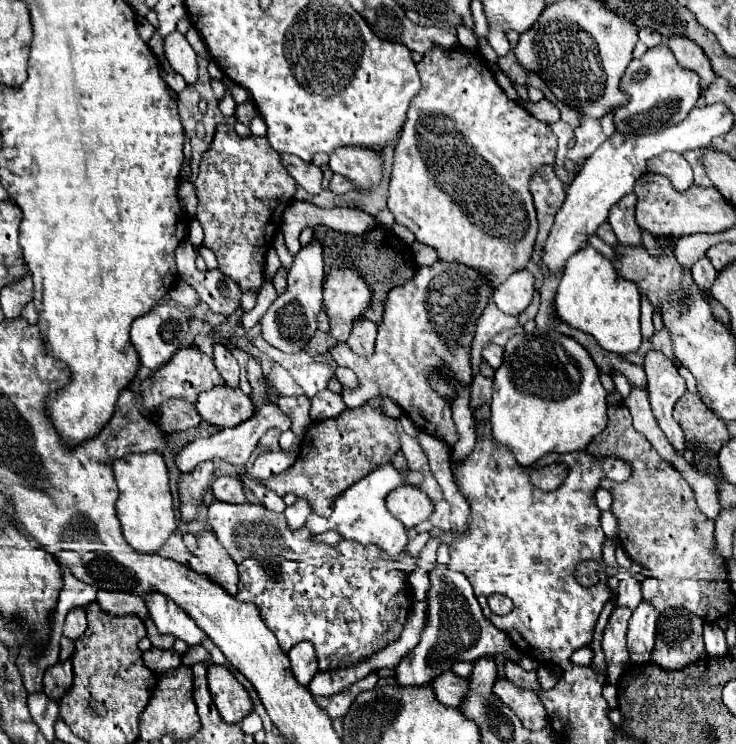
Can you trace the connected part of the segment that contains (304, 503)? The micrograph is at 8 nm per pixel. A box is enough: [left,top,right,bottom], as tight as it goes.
[284,498,312,528]

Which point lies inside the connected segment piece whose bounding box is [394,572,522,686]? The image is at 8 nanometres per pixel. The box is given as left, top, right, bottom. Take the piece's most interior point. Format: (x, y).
(456, 630)

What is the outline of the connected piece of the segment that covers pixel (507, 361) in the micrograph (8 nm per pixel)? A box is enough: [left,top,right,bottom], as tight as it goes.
[492,330,606,468]

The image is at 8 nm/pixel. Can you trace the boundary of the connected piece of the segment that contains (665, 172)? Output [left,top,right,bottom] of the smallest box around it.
[648,152,694,190]

